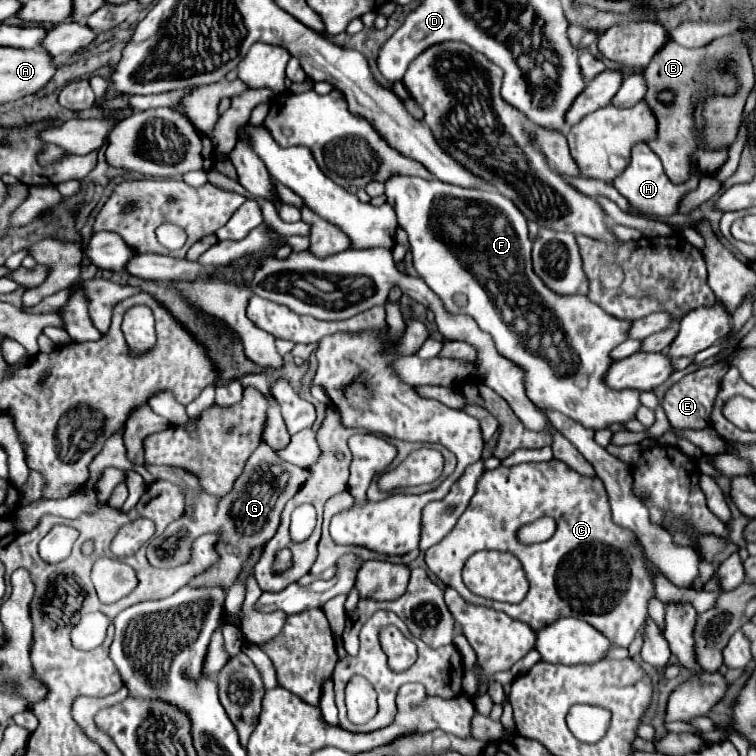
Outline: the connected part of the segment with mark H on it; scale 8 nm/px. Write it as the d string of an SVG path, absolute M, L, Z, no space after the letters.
M637 144L633 146L631 152L631 162L625 168L625 172L621 176L617 176L613 180L613 186L619 190L619 194L623 194L641 214L651 216L651 218L665 218L665 216L673 216L677 214L677 204L681 202L681 198L685 196L685 192L691 192L697 188L699 178L689 178L683 184L673 184L665 172L659 156L647 146L647 144Z

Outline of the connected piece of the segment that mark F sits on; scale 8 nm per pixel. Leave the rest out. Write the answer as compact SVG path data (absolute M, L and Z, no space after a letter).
M391 174L387 180L385 180L385 196L387 196L387 202L395 208L397 212L397 222L399 226L409 234L409 244L411 244L411 254L413 254L413 266L415 270L419 272L419 276L427 282L427 286L439 296L439 300L443 302L445 310L449 314L467 314L471 316L477 326L485 332L491 334L497 350L517 362L525 372L527 372L527 390L529 390L529 398L533 398L533 402L543 408L543 410L555 410L555 412L561 412L569 418L573 418L575 422L583 424L585 428L591 428L591 430L601 430L601 428L609 428L611 424L621 424L621 422L627 422L627 420L633 420L639 406L641 406L641 400L639 400L639 390L613 390L607 386L605 382L605 376L611 368L611 364L615 362L609 352L613 352L621 342L625 342L629 338L629 328L633 326L631 320L619 320L619 318L613 318L611 314L607 314L603 308L599 308L597 304L593 304L587 296L559 296L559 294L553 294L553 290L547 290L547 286L533 274L533 268L531 268L531 240L527 236L527 220L525 216L517 210L517 206L507 200L505 196L501 196L499 192L495 190L489 190L489 188L461 188L461 186L449 186L447 182L439 182L439 180L421 180L421 178L411 178L411 176L401 176L401 174Z

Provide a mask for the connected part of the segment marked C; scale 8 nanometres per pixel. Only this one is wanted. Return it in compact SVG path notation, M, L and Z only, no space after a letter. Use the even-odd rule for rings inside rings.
M559 460L519 464L511 468L499 466L495 470L487 470L481 482L477 484L477 494L471 498L467 510L463 512L455 528L449 532L445 540L441 540L437 546L425 552L425 562L439 580L443 580L447 586L453 586L469 604L481 604L493 610L501 610L511 618L529 624L533 630L541 630L563 616L573 616L589 622L593 628L605 634L615 646L625 646L625 648L633 642L635 632L647 620L647 606L649 600L655 596L653 574L645 560L639 538L635 536L635 532L613 524L609 506L605 502L603 482L597 476L589 478L577 474L575 470L571 470ZM543 516L555 518L557 532L541 544L531 544L531 546L519 544L515 540L515 532L521 528L521 524L529 524ZM473 550L503 550L517 556L529 578L529 592L525 600L519 604L503 604L471 594L461 580L461 570L465 560L473 554Z

